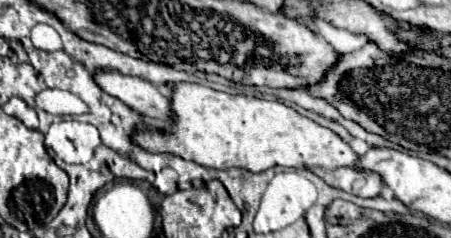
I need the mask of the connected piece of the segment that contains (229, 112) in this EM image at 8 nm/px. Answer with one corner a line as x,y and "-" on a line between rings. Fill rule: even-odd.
174,83
168,87
172,89
174,131
140,131
134,137
140,147
152,153
168,151
212,169
238,167
252,173
262,173
276,165
308,169
324,179
330,187
358,197
380,197
384,187
382,177
374,171
356,167
358,155
348,143
344,143
334,131
320,127
292,107
286,107
280,101
228,95
196,83

